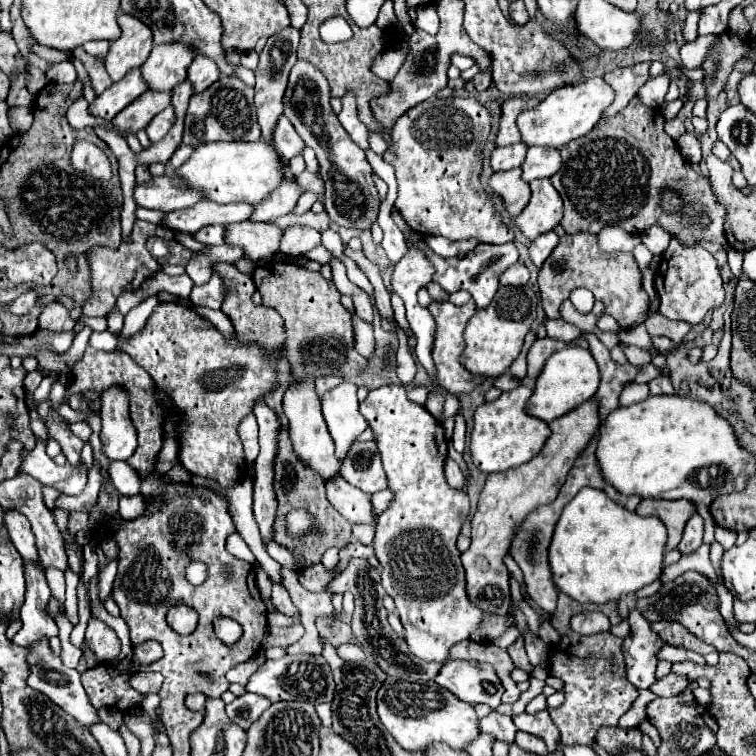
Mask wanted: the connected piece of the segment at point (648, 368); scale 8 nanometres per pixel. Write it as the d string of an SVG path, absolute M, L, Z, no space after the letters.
M647 363L647 365L643 365L643 367L639 369L639 373L637 373L637 377L635 377L635 383L649 383L649 381L655 379L657 375L661 375L659 367L655 367L653 363Z

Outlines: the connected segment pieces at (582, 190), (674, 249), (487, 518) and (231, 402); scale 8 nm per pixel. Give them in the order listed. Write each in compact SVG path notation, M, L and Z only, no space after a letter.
M635 97L621 113L603 117L589 135L561 147L563 167L551 177L551 183L565 203L565 215L561 219L565 233L573 235L577 231L589 231L595 235L605 225L617 225L627 233L641 235L649 227L659 225L671 237L677 237L687 245L687 239L683 239L683 223L675 223L673 213L661 211L661 191L665 191L665 185L677 185L677 191L689 191L689 195L701 203L699 209L705 209L711 217L711 225L697 233L699 241L727 243L723 233L723 203L717 203L709 177L695 173L681 157L675 141L665 135L663 123L665 117L659 109L647 107Z
M671 239L671 245L661 255L661 263L655 271L655 291L659 295L659 313L669 319L683 319L689 323L701 323L707 311L721 307L723 303L723 280L719 275L715 257L701 247L683 247L677 239Z
M589 399L581 407L569 411L569 415L563 415L561 419L549 423L551 437L547 439L545 447L535 459L531 459L521 467L503 473L499 471L497 475L487 477L487 483L479 497L479 507L471 521L473 523L471 547L465 553L461 553L461 561L465 567L465 581L467 581L467 595L475 607L499 615L509 613L509 605L511 605L509 571L503 565L503 555L507 555L509 551L511 537L527 513L531 513L539 505L555 501L561 485L565 483L569 467L591 439L597 425L599 425L597 405L593 403L593 399Z
M159 303L139 333L127 337L125 341L121 335L117 335L117 349L125 351L137 365L141 365L153 377L157 387L169 393L175 407L183 411L181 417L189 425L181 437L181 465L191 475L213 479L221 487L235 485L245 469L243 443L239 439L237 427L243 417L253 413L257 399L267 395L277 381L275 367L269 363L269 359L265 359L265 355L261 355L261 347L253 347L253 343L241 343L237 337L225 339L221 331L217 331L207 319L199 317L191 307L177 303Z

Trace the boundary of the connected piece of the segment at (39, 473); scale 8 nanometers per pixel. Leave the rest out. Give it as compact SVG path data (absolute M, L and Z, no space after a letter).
M37 440L35 449L27 455L19 471L37 477L43 485L55 487L65 495L79 495L87 485L87 469L85 465L55 465L46 453L46 442Z

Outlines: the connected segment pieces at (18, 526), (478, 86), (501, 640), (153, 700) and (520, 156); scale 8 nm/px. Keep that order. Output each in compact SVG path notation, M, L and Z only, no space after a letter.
M5 511L3 523L9 531L9 537L11 537L13 545L21 553L21 557L25 561L39 561L37 545L35 545L35 539L33 539L33 531L29 527L29 521L17 511Z
M491 66L484 72L480 72L471 80L474 88L479 92L486 90L492 82Z
M511 626L501 635L501 637L497 637L493 643L497 645L497 647L501 647L501 649L505 649L505 647L509 647L513 641L516 641L520 637L520 633L515 626Z
M149 693L146 694L143 700L143 709L149 714L151 717L151 724L153 727L153 731L156 733L156 717L155 717L155 710L160 705L160 697L158 694Z
M515 143L509 147L497 147L491 153L491 167L495 171L507 171L507 169L521 167L521 163L525 159L525 151L527 151L527 147L523 143Z

